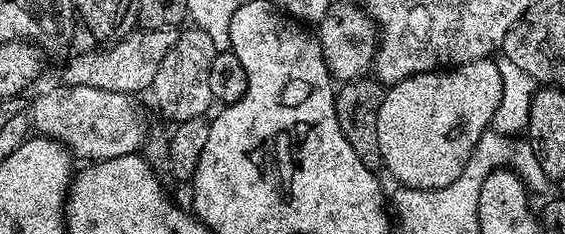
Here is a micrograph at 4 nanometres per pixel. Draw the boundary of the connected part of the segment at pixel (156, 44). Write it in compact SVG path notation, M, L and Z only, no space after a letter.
M136 28L126 38L115 41L108 50L84 52L76 55L66 66L61 80L67 87L72 85L95 86L96 89L123 92L126 95L135 94L154 85L160 62L167 56L169 50L178 40L178 32L173 28L146 30Z

